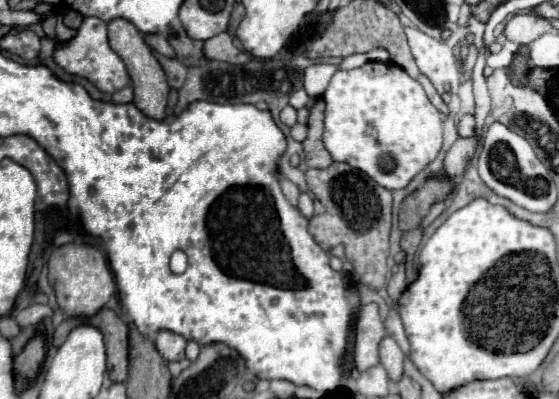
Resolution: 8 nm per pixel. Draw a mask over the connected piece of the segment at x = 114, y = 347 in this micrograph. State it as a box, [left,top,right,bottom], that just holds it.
[90,310,128,382]

